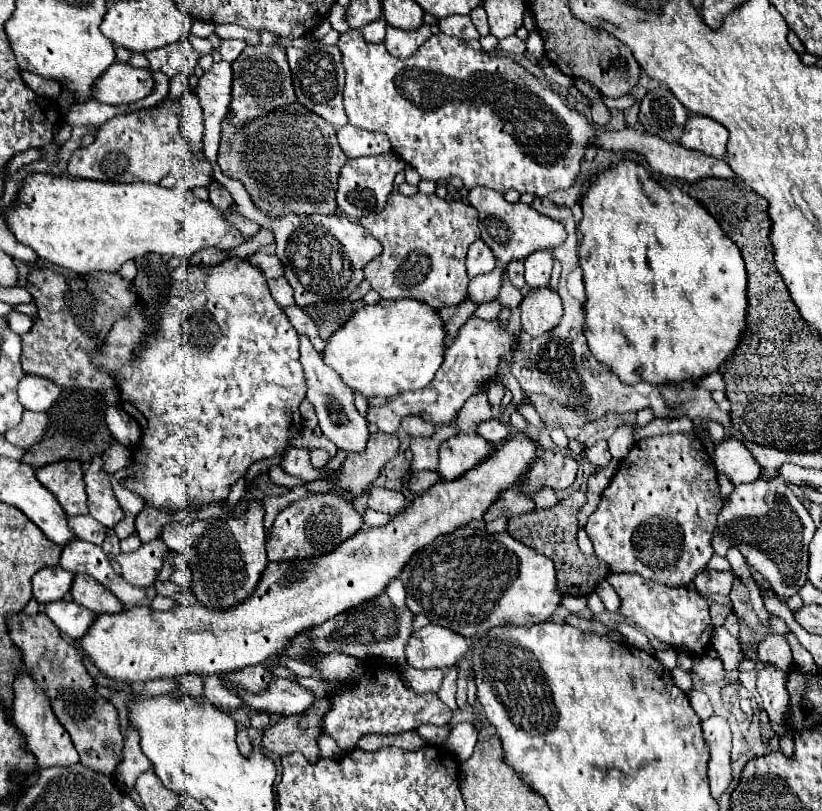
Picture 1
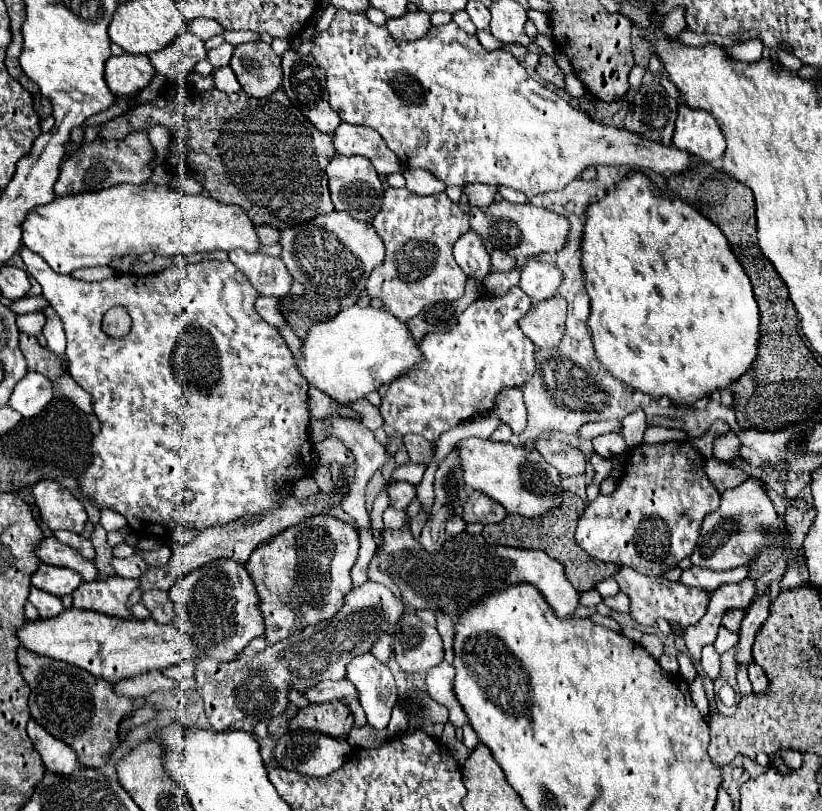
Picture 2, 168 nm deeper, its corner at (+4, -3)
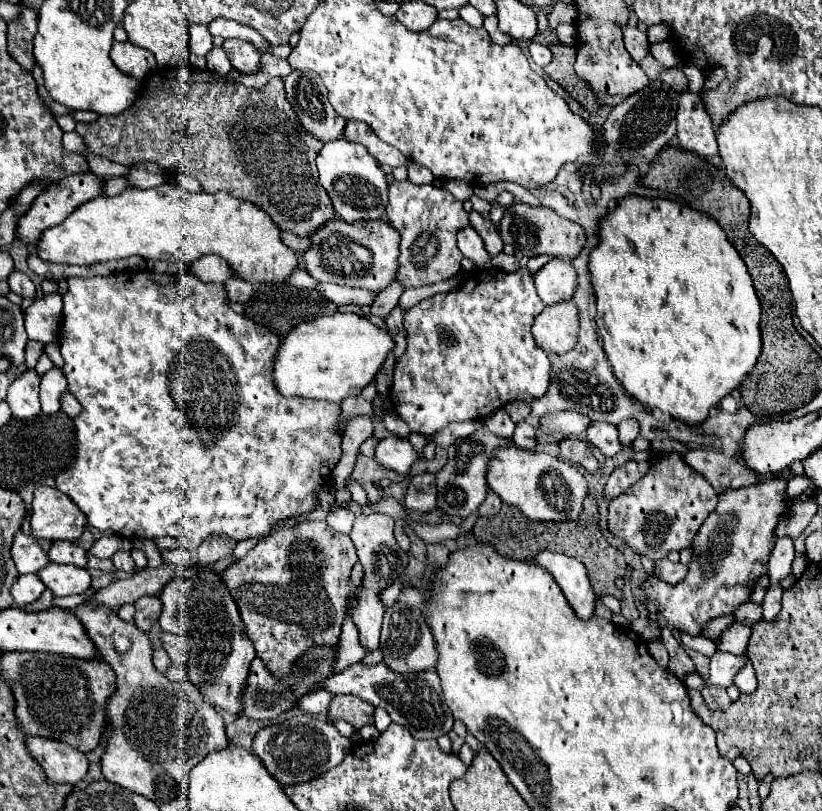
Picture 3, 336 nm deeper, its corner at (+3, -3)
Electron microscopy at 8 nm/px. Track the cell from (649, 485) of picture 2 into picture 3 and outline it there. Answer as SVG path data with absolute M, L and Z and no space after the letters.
M672 453L664 461L656 457L656 465L624 495L612 501L608 529L620 535L634 553L646 555L652 561L664 559L670 551L682 551L692 545L704 517L716 509L716 501L718 495L712 485L708 485L700 473L690 469L680 455Z

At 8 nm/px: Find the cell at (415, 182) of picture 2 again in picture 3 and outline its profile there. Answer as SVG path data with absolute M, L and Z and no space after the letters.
M410 161L406 167L408 167L408 179L412 183L424 185L424 183L432 183L434 181L434 175L432 175L430 169L426 169L426 167L422 167L422 165L414 163L414 161Z

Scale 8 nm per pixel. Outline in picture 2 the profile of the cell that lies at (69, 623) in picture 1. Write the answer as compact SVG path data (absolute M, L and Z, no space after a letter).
M31 587L29 601L37 607L37 611L39 611L41 617L57 617L59 613L65 611L65 607L63 607L63 603L61 603L59 597L55 597L51 593L45 593L41 589L35 589L35 587Z

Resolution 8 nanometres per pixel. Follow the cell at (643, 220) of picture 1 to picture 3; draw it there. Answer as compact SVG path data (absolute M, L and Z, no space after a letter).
M628 195L618 203L616 211L600 219L600 243L590 253L590 275L592 275L594 293L596 293L596 307L598 307L596 323L598 323L598 331L602 337L604 353L612 365L616 379L622 383L626 393L638 403L646 405L648 409L660 409L662 413L670 413L674 419L680 419L688 425L698 425L708 417L710 409L716 407L722 401L722 397L732 393L742 383L742 379L754 369L760 349L762 349L762 335L760 335L760 325L758 325L760 323L760 299L754 291L752 277L744 261L740 259L732 243L726 239L726 233L722 231L722 227L712 217L700 211L694 211L690 207L684 207L676 201Z

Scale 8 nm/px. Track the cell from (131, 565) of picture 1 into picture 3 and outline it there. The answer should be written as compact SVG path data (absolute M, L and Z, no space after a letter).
M116 551L114 555L112 555L112 563L114 563L114 567L116 569L120 569L120 571L134 571L136 567L134 567L134 561L132 561L132 557L130 557L130 551Z

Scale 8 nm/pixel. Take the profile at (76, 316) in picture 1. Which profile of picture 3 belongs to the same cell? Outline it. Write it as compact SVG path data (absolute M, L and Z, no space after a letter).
M28 341L26 345L26 367L34 369L38 357L44 353L44 345L40 345L38 341Z

